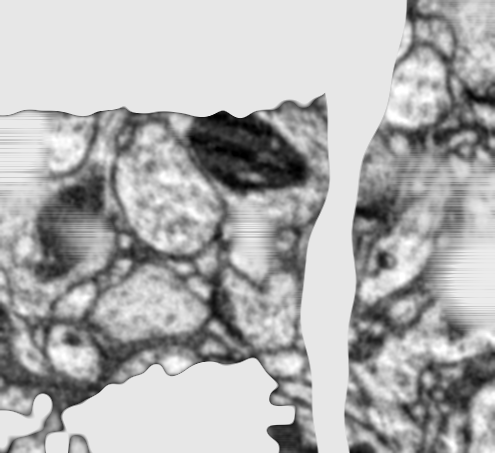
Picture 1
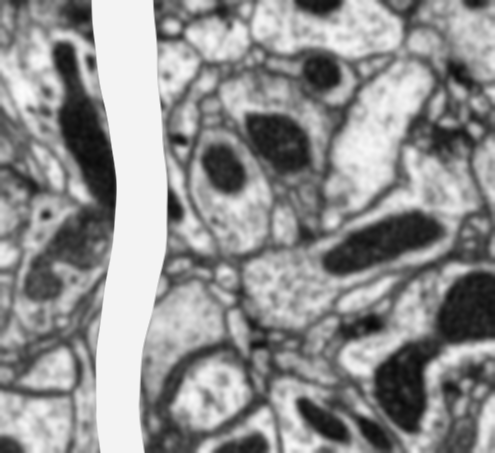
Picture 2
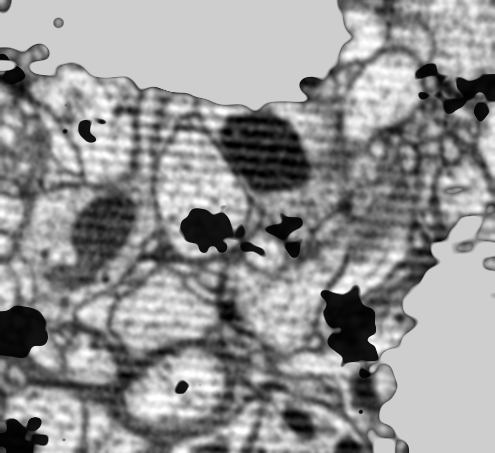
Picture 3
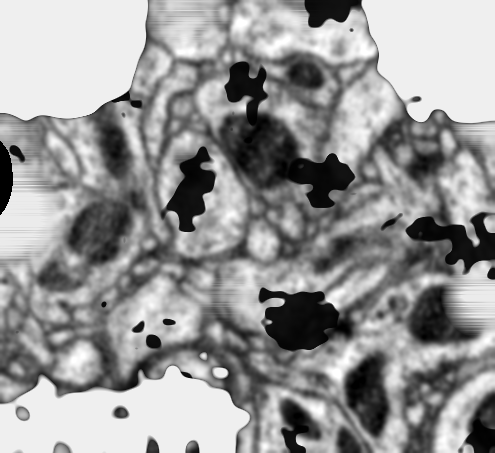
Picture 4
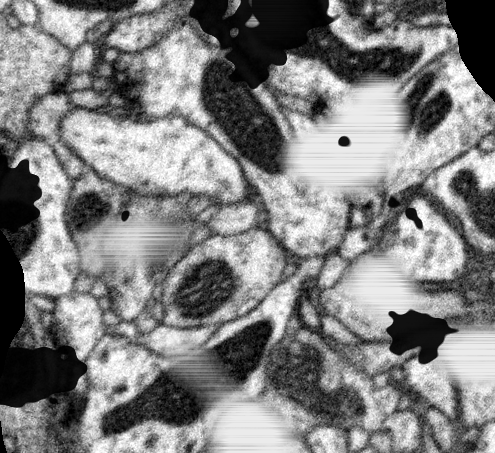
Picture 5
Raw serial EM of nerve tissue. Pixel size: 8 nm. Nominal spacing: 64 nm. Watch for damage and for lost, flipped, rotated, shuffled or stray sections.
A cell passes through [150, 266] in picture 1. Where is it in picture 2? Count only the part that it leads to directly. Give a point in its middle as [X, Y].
[189, 321]

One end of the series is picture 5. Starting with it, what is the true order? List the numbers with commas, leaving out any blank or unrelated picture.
5, 2, 4, 3, 1

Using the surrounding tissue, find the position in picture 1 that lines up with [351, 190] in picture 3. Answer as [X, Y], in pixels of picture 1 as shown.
[368, 192]

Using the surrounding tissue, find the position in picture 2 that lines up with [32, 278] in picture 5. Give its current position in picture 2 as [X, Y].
[271, 3]

